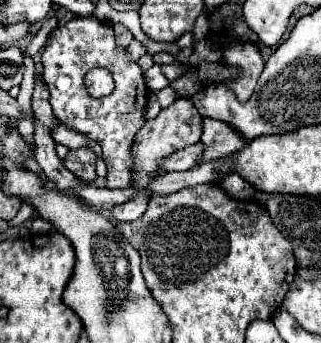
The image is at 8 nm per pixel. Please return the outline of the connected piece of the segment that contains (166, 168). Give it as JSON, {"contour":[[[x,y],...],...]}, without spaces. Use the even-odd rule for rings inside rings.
{"contour":[[[198,142],[198,144],[192,144],[192,146],[188,146],[188,148],[184,148],[184,150],[180,150],[180,152],[174,152],[174,156],[168,156],[168,158],[164,158],[164,160],[160,160],[160,166],[156,168],[156,172],[158,174],[166,174],[166,172],[172,172],[172,170],[190,170],[194,164],[196,164],[196,160],[198,160],[198,156],[202,154],[202,144]]]}

